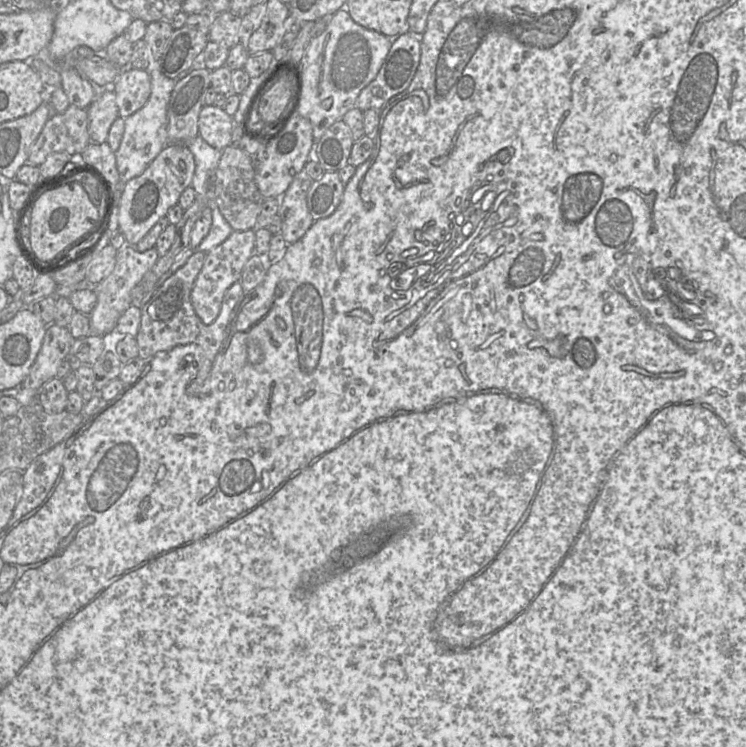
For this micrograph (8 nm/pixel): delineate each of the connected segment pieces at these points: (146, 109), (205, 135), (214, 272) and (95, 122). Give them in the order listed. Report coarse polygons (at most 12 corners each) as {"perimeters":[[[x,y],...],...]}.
{"perimeters":[[[149,71],[146,104],[125,118],[120,182],[140,176],[169,144],[175,80]],[[204,106],[199,136],[224,150],[231,145],[234,119],[224,109]],[[255,230],[233,231],[206,258],[191,291],[201,321],[255,253]],[[99,89],[87,111],[91,142],[107,142],[120,117],[115,93]]]}

